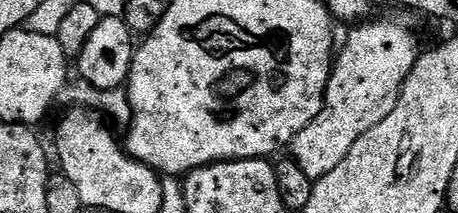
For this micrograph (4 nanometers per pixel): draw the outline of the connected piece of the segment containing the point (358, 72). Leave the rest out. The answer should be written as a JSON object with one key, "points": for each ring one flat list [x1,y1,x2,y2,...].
{"points":[[376,18,361,21,349,30,352,32,349,33,344,48,341,51,339,48,332,64,332,76,324,94,322,113,318,113,315,121,306,129,302,129,302,133,298,133,298,137,290,144,291,158,295,159,296,164,314,181,330,173,330,169,338,169,346,153,350,153,354,141,358,141,362,133,370,133,370,129,374,129,378,121,386,121,386,117,390,117,406,77,410,77,416,60,422,54,422,46,420,47,419,41,416,40,415,33,402,20]]}

